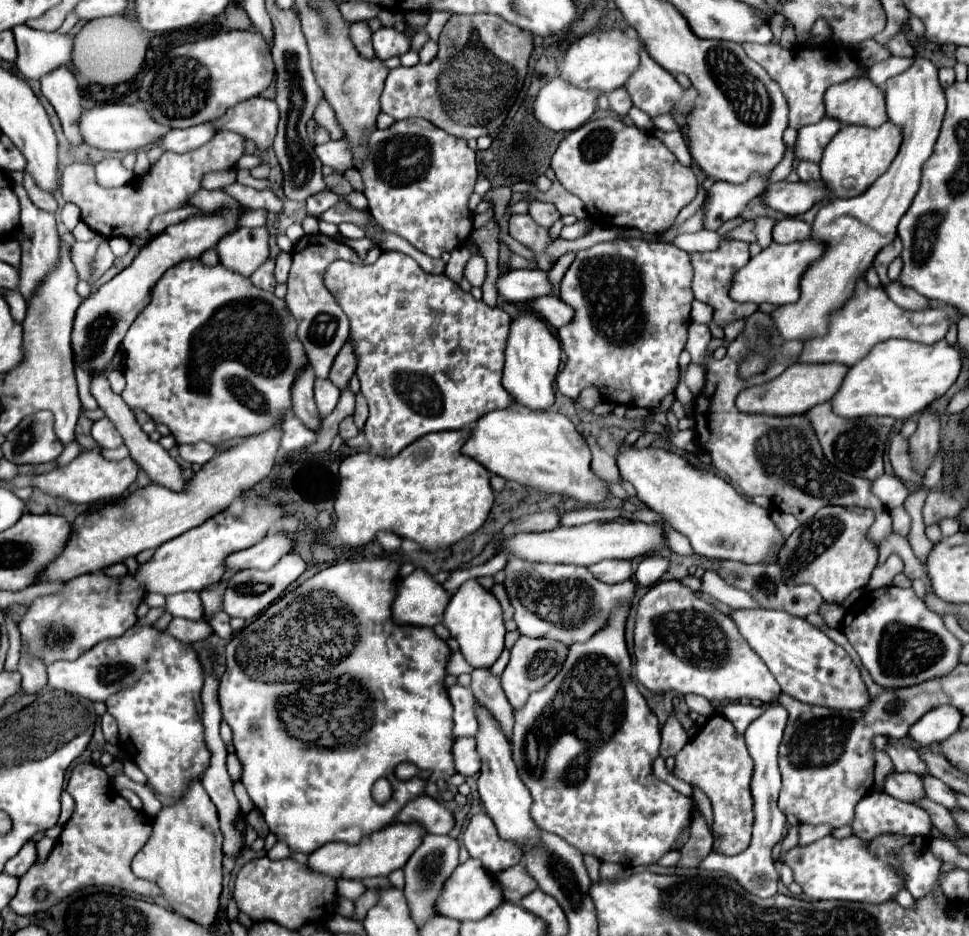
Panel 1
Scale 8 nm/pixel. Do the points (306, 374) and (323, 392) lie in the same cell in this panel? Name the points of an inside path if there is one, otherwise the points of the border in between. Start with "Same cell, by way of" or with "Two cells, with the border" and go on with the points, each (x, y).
Two cells, with the border (317, 377), (314, 382), (313, 393), (318, 412), (320, 413), (320, 416), (323, 419)

